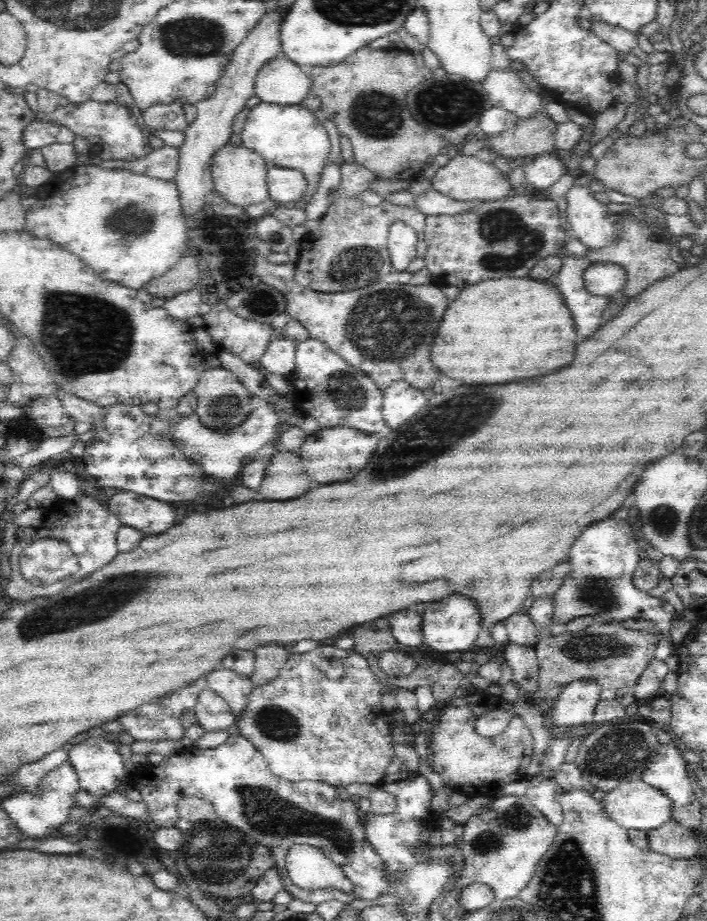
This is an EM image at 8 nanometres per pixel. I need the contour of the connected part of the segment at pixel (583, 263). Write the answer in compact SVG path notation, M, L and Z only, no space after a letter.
M562 255L561 272L550 279L574 314L576 328L584 338L598 332L598 328L602 326L602 314L609 308L609 301L612 300L606 296L595 296L586 289L584 276L590 265L586 257L575 259Z

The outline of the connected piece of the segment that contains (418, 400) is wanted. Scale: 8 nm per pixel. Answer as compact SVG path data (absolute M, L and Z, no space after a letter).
M398 380L383 394L383 418L385 425L394 430L414 418L426 406L426 398L417 388Z

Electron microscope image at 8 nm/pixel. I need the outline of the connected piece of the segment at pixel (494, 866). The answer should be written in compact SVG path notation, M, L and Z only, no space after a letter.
M506 796L502 799L494 798L491 805L479 809L460 829L459 839L464 856L464 865L459 871L458 880L454 881L454 888L463 888L472 883L488 884L495 893L496 899L508 900L515 898L531 879L536 863L546 852L554 840L557 830L544 819L544 816L532 804L528 797Z

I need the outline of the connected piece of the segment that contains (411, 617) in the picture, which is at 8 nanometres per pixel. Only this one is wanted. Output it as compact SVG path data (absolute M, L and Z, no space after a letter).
M404 610L404 612L396 612L390 618L390 630L393 637L405 647L408 646L410 652L414 652L412 648L420 648L423 644L422 638L422 614L416 610Z

